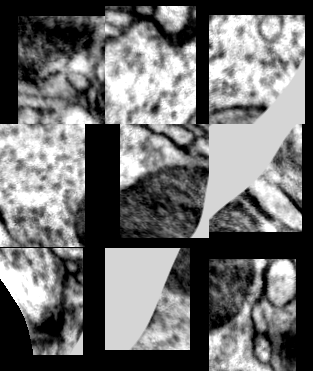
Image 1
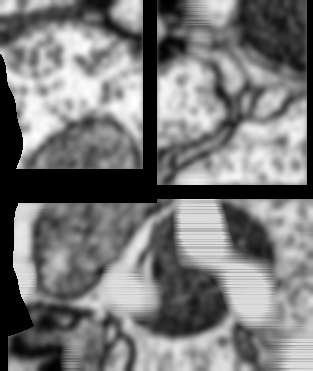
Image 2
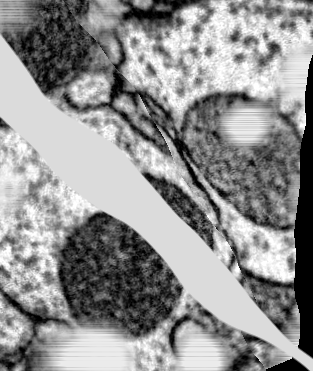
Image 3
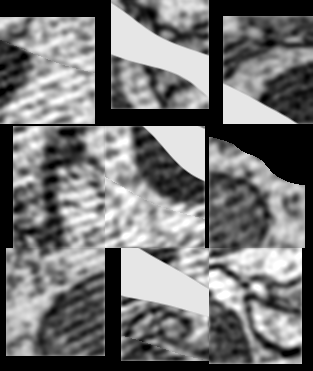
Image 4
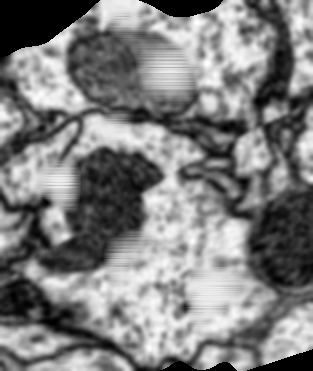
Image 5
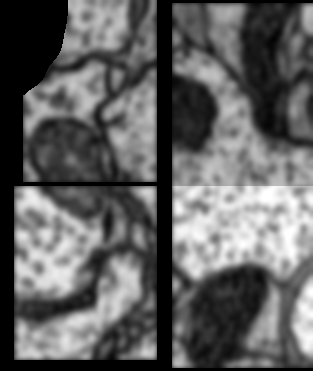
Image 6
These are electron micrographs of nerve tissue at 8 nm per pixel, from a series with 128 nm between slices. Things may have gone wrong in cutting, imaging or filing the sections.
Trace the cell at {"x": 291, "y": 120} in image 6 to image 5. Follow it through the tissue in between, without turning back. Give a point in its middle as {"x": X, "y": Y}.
{"x": 31, "y": 341}

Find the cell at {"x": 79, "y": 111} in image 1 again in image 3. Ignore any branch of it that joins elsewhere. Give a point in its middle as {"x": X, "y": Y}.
{"x": 91, "y": 89}

